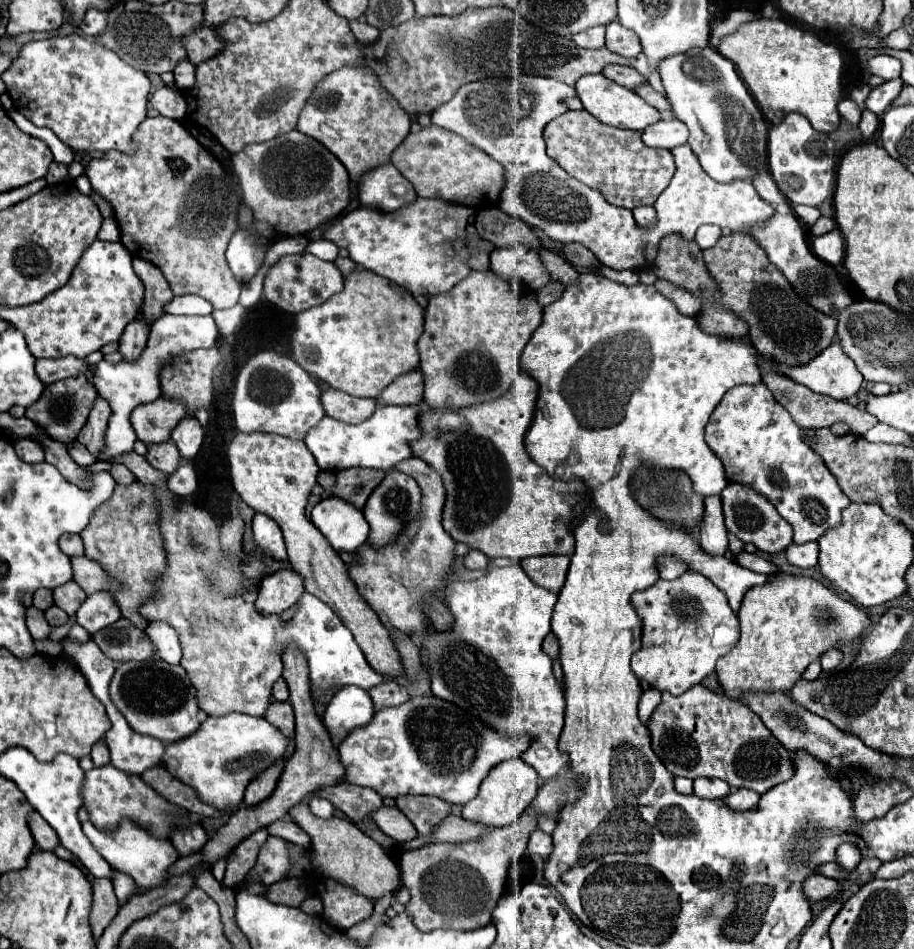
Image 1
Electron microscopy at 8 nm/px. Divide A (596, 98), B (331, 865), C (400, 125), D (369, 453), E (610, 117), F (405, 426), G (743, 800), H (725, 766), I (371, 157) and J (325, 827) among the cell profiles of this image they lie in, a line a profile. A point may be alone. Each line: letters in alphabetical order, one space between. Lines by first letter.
A E
B J
C I
D F
G
H

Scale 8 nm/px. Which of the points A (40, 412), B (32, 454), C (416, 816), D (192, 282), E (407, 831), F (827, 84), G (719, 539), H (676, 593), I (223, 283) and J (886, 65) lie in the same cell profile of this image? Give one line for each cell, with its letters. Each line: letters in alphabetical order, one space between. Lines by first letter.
A
B
C
D I
E
F
G
H
J

